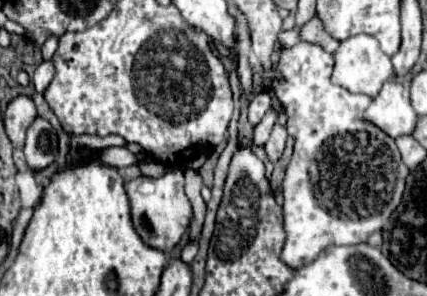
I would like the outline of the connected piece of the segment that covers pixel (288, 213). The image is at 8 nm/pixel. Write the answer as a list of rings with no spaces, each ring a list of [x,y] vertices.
[[[301,41],[281,53],[277,65],[279,79],[273,81],[273,93],[287,113],[287,131],[295,139],[293,157],[287,165],[283,179],[283,229],[287,237],[281,251],[281,261],[287,263],[291,269],[309,265],[329,245],[367,243],[369,235],[381,231],[389,221],[391,213],[399,207],[409,177],[409,169],[401,161],[395,141],[381,129],[377,129],[371,121],[363,119],[363,111],[373,99],[333,85],[333,65],[335,57],[331,53],[315,43]]]

